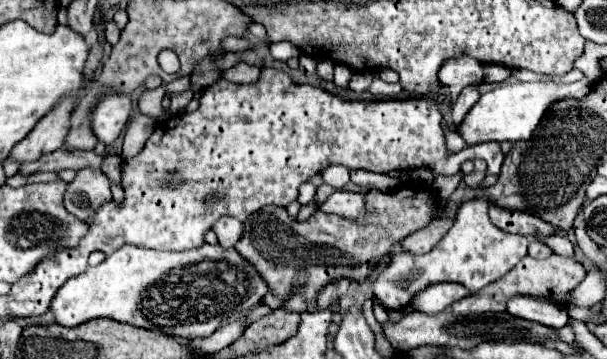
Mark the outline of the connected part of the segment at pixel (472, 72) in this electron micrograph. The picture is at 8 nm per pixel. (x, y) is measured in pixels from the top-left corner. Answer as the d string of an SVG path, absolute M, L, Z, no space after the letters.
M459 58L445 62L439 70L439 78L445 86L451 86L452 106L463 88L485 84L485 68L475 58Z

